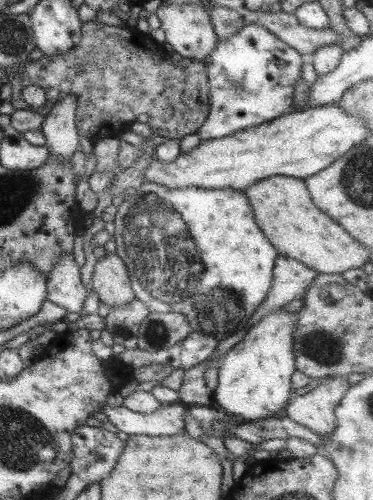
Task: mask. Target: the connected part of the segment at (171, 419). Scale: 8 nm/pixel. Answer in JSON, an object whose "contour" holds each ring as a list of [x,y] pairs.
{"contour":[[[183,403],[163,406],[151,414],[133,412],[123,405],[113,407],[104,404],[97,409],[105,414],[115,428],[128,435],[171,436],[186,432],[183,414],[188,407]]]}

